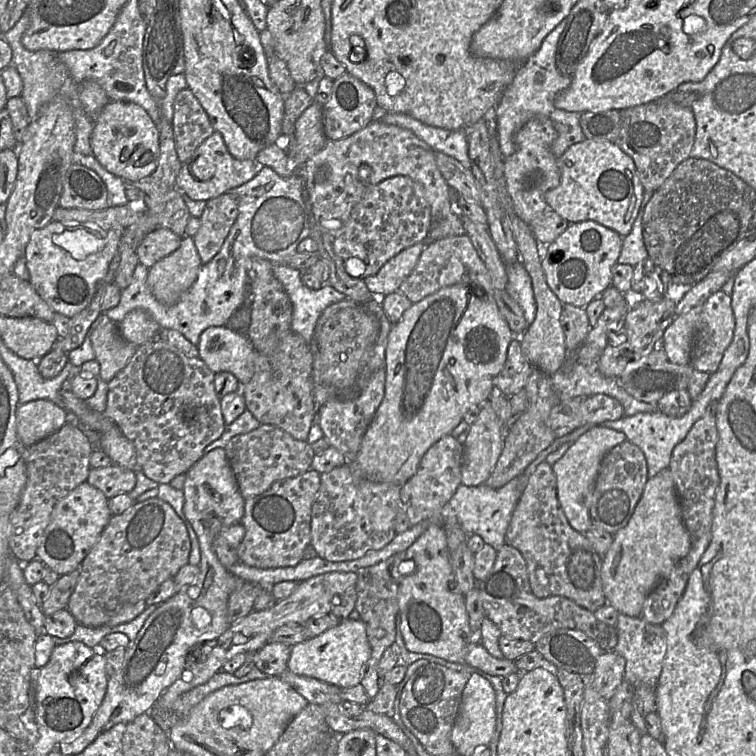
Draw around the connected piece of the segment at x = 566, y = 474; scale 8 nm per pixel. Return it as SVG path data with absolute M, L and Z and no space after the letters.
M595 425L577 439L552 466L561 508L571 527L583 535L592 527L589 505L601 461L611 449L626 440L627 437L622 432L603 425Z

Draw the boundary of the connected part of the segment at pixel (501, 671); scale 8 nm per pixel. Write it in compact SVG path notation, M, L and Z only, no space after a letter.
M469 643L464 661L492 676L504 677L513 673L522 673L514 661L492 656L482 643Z

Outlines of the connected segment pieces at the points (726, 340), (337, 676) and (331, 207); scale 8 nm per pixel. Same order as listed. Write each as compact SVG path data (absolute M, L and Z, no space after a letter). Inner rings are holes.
M719 290L702 307L696 324L689 365L694 370L714 373L733 340L734 330L731 297Z
M345 619L322 634L291 647L287 669L301 676L312 677L340 688L361 683L361 669L371 656L365 623Z
M372 120L346 138L327 140L324 147L307 160L305 170L305 189L309 194L313 218L322 230L334 238L343 232L352 209L365 193L381 181L394 176L407 176L424 189L431 207L431 226L426 241L422 243L427 245L443 238L465 234L452 198L450 201L450 187L437 167L435 151L411 130L381 120ZM362 164L371 167L366 180L358 174Z

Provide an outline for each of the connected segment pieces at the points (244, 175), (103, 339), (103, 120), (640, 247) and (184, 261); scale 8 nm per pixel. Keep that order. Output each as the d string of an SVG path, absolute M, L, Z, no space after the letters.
M214 132L194 152L189 160L182 164L176 178L176 187L195 201L206 201L234 190L250 181L260 170L256 160L238 160L227 149L220 133Z
M106 315L93 331L91 344L95 353L95 360L99 363L98 378L109 382L122 370L136 352L137 346L123 339L117 328L117 323Z
M111 100L93 122L90 136L93 156L110 173L126 183L149 179L159 159L159 132L144 108L133 102Z
M644 191L643 199L630 233L623 237L623 244L618 263L629 264L632 267L648 258L648 252L643 240L642 221L645 208L654 192Z
M185 236L175 252L148 269L147 285L160 303L173 305L194 284L202 265L194 239Z

